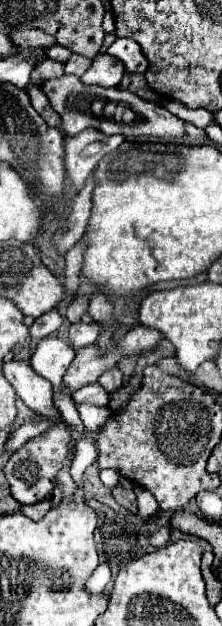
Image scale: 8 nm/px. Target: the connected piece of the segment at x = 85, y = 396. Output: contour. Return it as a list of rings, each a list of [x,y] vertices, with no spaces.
[[[95,382],[89,386],[81,386],[79,390],[73,392],[75,404],[93,404],[93,406],[107,406],[109,394]]]

